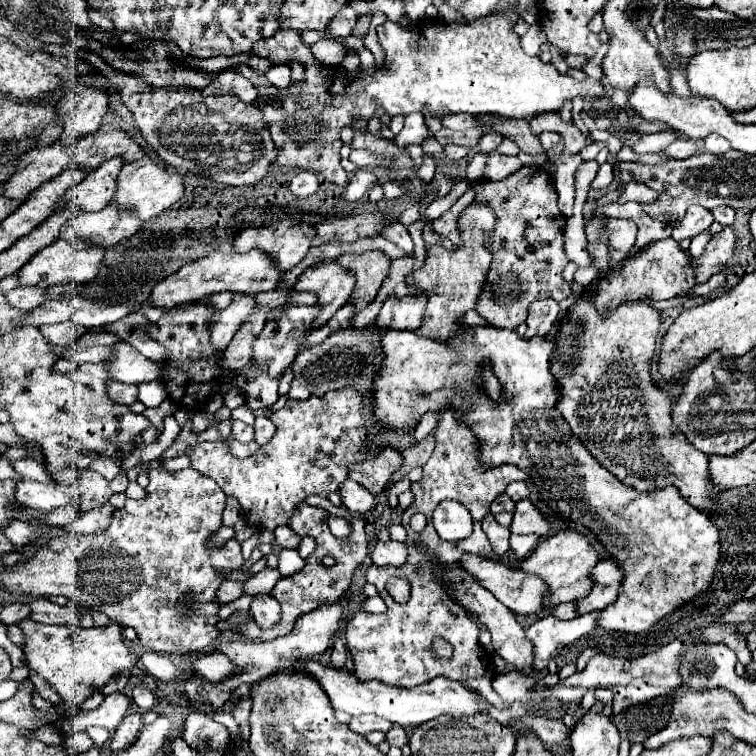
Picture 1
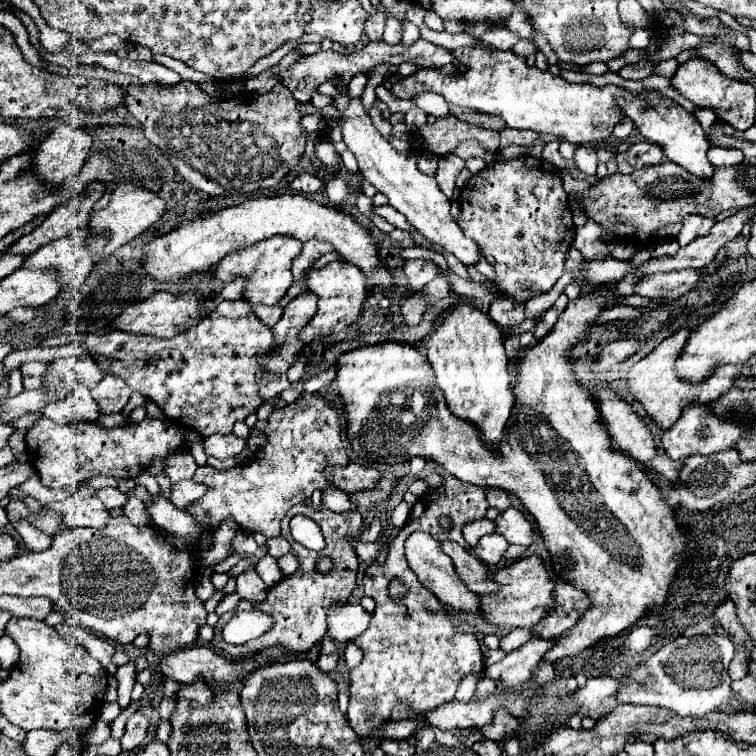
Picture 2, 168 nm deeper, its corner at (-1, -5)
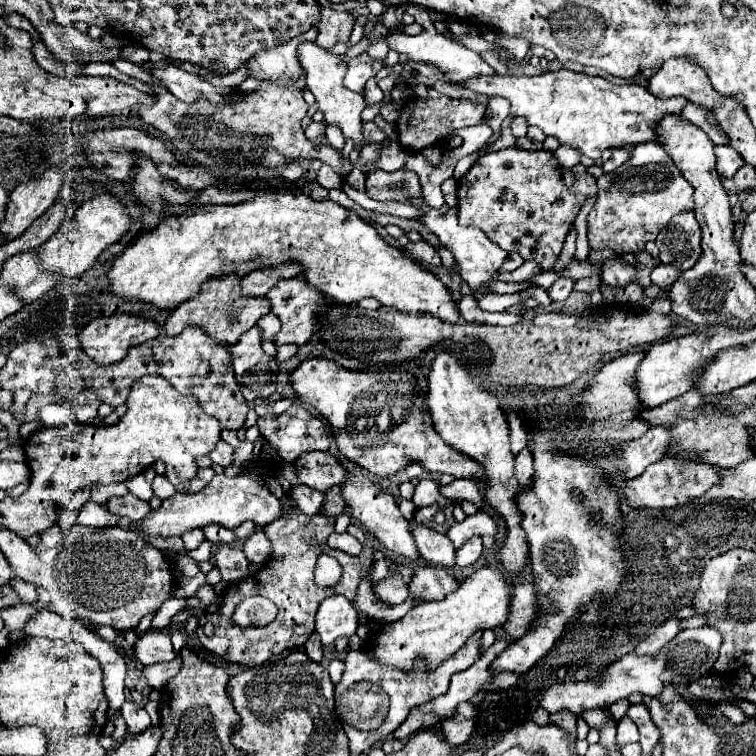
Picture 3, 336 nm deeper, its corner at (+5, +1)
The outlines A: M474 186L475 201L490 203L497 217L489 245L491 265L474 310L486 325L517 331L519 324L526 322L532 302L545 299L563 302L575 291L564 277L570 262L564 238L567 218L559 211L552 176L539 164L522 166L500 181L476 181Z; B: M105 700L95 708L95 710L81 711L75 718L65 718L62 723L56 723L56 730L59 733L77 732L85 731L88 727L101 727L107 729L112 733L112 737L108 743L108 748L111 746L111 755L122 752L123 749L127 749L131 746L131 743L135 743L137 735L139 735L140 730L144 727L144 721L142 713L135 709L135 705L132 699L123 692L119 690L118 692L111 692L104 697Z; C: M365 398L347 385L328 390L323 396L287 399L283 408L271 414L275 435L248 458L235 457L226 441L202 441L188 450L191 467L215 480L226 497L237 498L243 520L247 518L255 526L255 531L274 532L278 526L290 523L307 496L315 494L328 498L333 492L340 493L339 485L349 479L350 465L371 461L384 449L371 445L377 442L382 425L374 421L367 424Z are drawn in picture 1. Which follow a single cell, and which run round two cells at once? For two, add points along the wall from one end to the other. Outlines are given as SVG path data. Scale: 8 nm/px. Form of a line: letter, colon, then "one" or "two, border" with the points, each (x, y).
A: one
B: two, border (135, 709), (118, 724), (113, 733)
C: one

